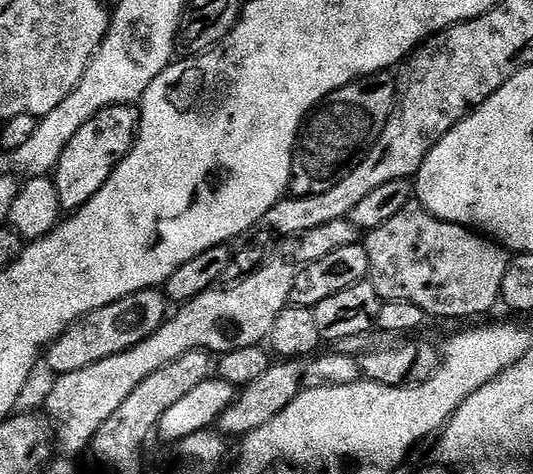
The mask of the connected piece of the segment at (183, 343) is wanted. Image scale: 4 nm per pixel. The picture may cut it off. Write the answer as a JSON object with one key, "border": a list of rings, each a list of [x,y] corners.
{"border":[[[347,218],[326,222],[315,230],[307,230],[292,237],[293,256],[266,259],[264,264],[252,269],[248,276],[233,282],[230,288],[210,288],[208,292],[199,294],[199,298],[180,305],[166,319],[165,324],[159,326],[159,330],[155,330],[155,334],[151,334],[151,338],[139,346],[118,356],[103,358],[103,362],[95,362],[95,366],[87,366],[87,370],[75,370],[75,374],[57,376],[45,400],[44,413],[51,421],[56,447],[65,452],[81,452],[84,448],[86,451],[92,445],[99,426],[103,426],[103,422],[107,422],[107,418],[111,418],[111,414],[123,406],[131,390],[135,390],[139,382],[151,378],[155,370],[163,370],[163,366],[183,358],[183,354],[204,351],[220,354],[243,346],[264,345],[271,334],[271,326],[275,326],[275,318],[279,318],[279,314],[290,307],[291,286],[295,286],[299,270],[311,262],[319,262],[319,258],[331,254],[331,250],[339,250],[339,246],[351,246],[358,240],[359,230]]]}

